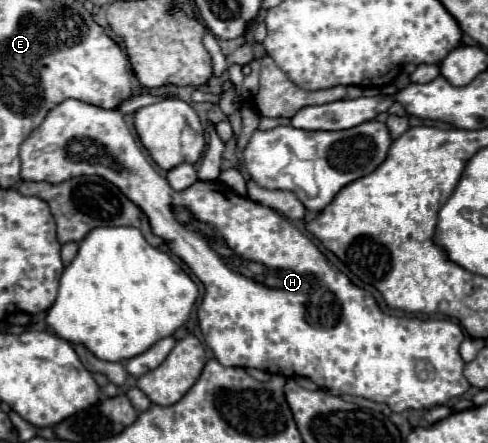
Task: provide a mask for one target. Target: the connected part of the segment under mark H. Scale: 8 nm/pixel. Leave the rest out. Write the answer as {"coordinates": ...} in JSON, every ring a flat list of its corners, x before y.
{"coordinates":[[67,99,51,109,45,121,27,137,19,157,23,181,63,183,79,175,99,175,115,183,115,187,147,215,153,233,169,245,171,253,177,255,207,289,197,317,205,343,221,365,253,367,283,377,307,377,331,395,363,397,385,403,397,413,443,405,469,391,471,385,463,375,465,363,459,355,459,345,465,335,457,323,385,315,373,295,355,287,293,223,271,207,235,195,221,181,219,189,217,181,195,181,177,193,141,153,119,109,107,111,79,103,77,99]]}

